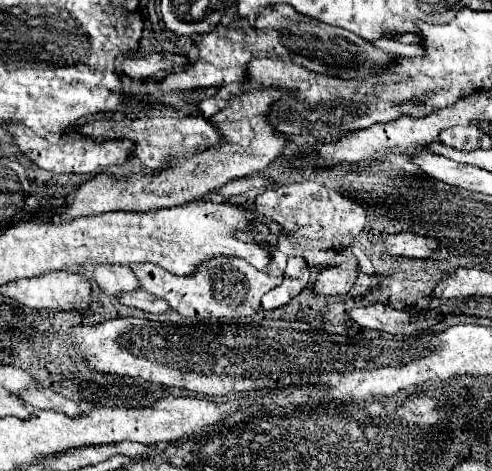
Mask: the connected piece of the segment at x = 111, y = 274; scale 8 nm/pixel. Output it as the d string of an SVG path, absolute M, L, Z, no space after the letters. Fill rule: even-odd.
M97 265L93 271L93 281L103 293L119 297L121 293L131 293L139 289L139 277L129 265Z

